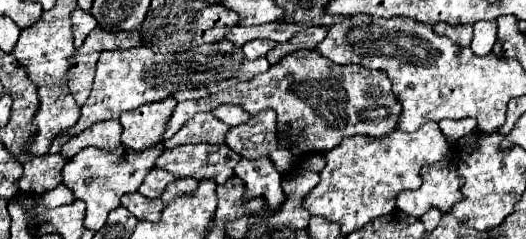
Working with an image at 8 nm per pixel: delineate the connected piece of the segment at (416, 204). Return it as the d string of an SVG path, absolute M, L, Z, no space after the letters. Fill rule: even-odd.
M452 149L446 159L432 163L432 167L424 167L422 185L414 191L402 191L396 197L396 207L412 217L420 217L430 207L438 207L446 213L450 205L462 199L462 177L458 177L456 165L458 153Z

